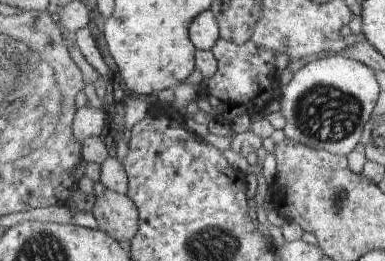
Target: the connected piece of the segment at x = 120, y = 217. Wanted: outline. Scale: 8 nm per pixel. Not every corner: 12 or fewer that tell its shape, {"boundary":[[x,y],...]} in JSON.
{"boundary":[[106,189],[93,217],[99,229],[128,244],[140,215],[128,194]]}

